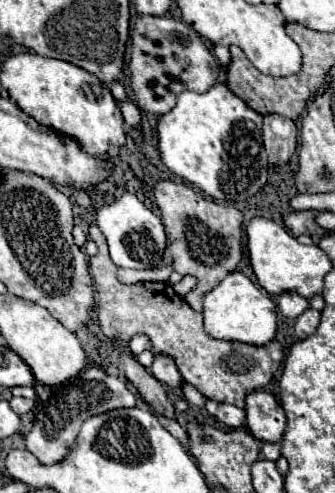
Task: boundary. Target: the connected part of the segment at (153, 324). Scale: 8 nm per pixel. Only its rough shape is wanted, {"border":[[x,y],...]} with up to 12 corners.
{"border":[[106,240],[90,274],[100,328],[146,334],[184,382],[242,408],[284,358],[266,346],[210,338],[202,314],[162,284],[120,284]]}

